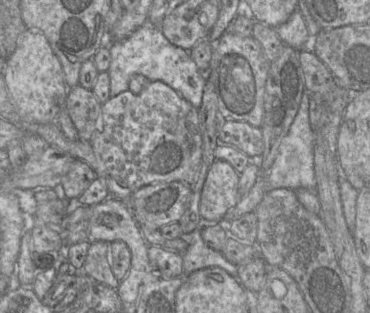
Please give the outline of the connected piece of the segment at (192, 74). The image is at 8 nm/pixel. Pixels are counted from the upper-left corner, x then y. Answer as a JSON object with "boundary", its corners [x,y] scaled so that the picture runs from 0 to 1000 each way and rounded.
{"boundary":[[[392,73],[338,125],[303,134],[292,157],[300,176],[297,211],[289,224],[297,252],[297,310],[311,310],[322,297],[346,288],[354,246],[365,236],[381,236],[397,246],[408,262],[435,259],[451,268],[522,342],[538,348],[543,339],[557,252],[549,246],[530,201],[514,182],[511,163],[478,150],[457,134],[435,102],[430,83],[414,83],[405,73]]]}

